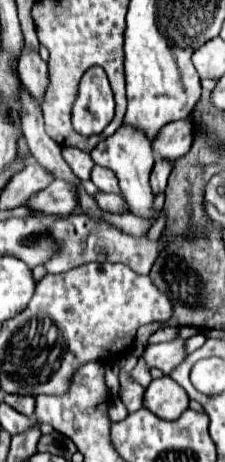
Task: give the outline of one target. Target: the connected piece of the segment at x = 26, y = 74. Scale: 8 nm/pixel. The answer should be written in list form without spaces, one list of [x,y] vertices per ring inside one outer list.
[[[23,48],[23,54],[19,58],[19,80],[23,88],[31,94],[31,98],[37,104],[43,104],[45,100],[45,90],[49,86],[49,72],[47,64],[39,58],[37,52],[31,52]]]

